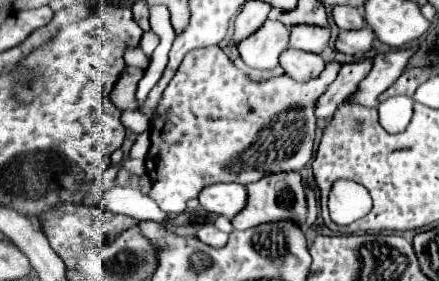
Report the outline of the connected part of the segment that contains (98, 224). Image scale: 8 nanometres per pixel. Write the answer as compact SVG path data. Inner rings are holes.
M59 205L57 209L51 209L49 213L43 213L41 217L43 233L47 233L47 239L55 253L63 257L67 263L69 257L79 257L83 251L97 249L103 239L113 239L121 233L121 229L127 229L127 225L135 225L135 219L127 215L115 215L103 207L85 207L85 205Z

